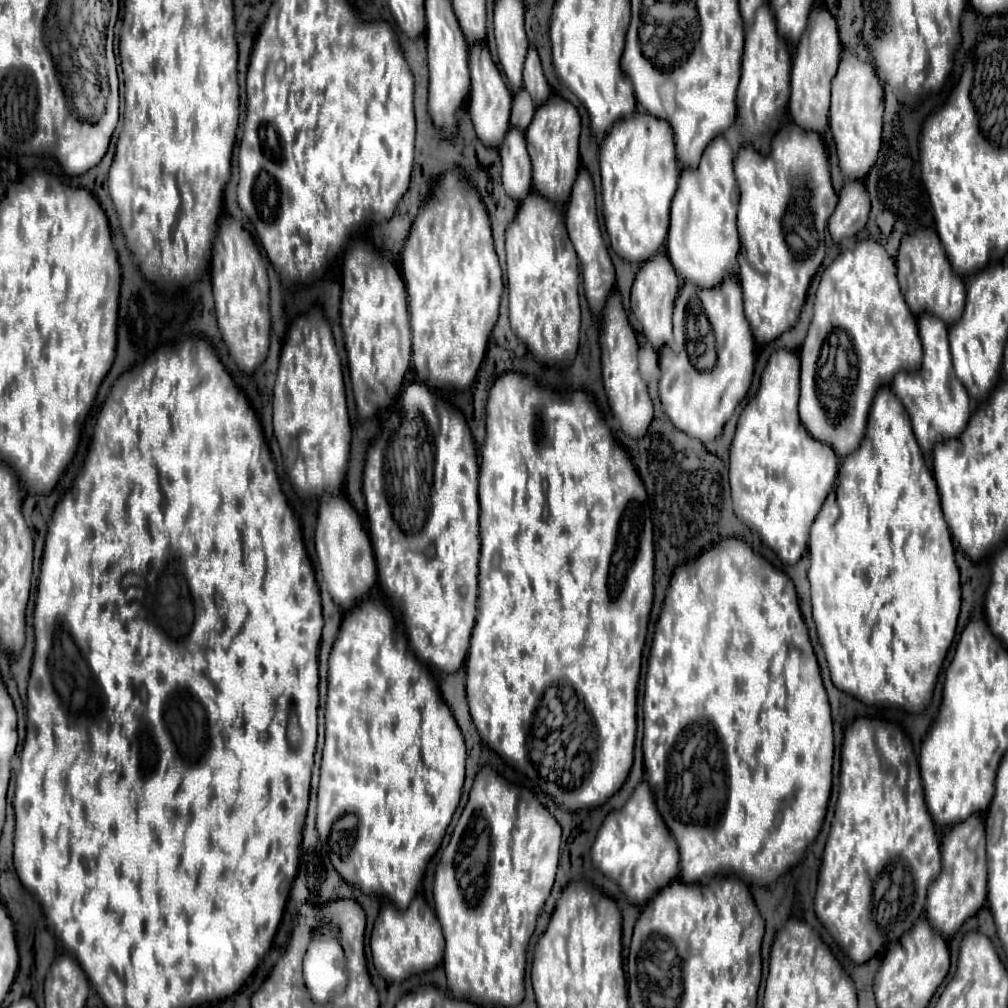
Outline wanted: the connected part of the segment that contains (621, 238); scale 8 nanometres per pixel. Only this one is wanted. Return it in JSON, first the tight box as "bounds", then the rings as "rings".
{"bounds":[599,113,679,263],"rings":[[[637,113],[627,121],[617,121],[601,145],[599,165],[603,165],[601,201],[611,249],[629,263],[643,263],[653,257],[667,239],[669,207],[679,181],[669,123],[649,113]]]}

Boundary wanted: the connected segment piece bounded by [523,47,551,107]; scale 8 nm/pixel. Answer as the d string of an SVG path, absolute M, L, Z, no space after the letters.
M529 47L527 59L525 59L525 67L523 67L523 89L529 91L529 95L533 95L533 103L535 107L541 107L541 103L545 103L545 99L549 99L549 85L543 77L543 69L541 69L541 61L537 55L535 47Z

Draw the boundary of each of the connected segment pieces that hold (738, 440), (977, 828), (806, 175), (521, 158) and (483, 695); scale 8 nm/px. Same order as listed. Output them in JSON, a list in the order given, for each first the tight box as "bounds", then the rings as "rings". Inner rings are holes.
[{"bounds":[729,349,839,565],"rings":[[[779,349],[769,357],[769,363],[761,377],[761,387],[753,399],[741,411],[737,433],[731,443],[729,455],[729,481],[731,481],[731,497],[733,497],[733,511],[737,519],[741,519],[751,531],[761,535],[761,541],[777,553],[777,557],[787,563],[795,565],[807,549],[809,529],[827,499],[839,469],[839,457],[835,451],[815,441],[799,421],[797,413],[799,403],[799,357],[797,353]]]},{"bounds":[925,815,987,939],"rings":[[[973,815],[967,821],[953,825],[945,833],[943,843],[941,843],[941,857],[943,857],[943,869],[929,887],[925,917],[929,925],[933,927],[933,931],[937,931],[943,939],[949,939],[985,903],[987,857],[985,857],[985,827],[981,821],[981,815]],[[973,831],[975,831],[975,843],[971,837]]]},{"bounds":[735,121,837,345],"rings":[[[785,121],[771,141],[769,155],[759,155],[751,147],[743,147],[735,157],[735,175],[739,183],[737,225],[741,233],[739,283],[743,289],[745,315],[757,345],[767,345],[791,329],[805,303],[807,287],[825,257],[825,227],[835,211],[837,195],[831,187],[829,161],[823,139],[817,133],[801,131],[795,123]]]},{"bounds":[499,127,531,203],"rings":[[[511,127],[499,147],[499,155],[503,161],[503,189],[511,199],[521,203],[531,193],[531,163],[525,147],[525,135]]]},{"bounds":[465,373,653,811],"rings":[[[505,373],[503,377],[499,377],[495,381],[495,385],[491,387],[489,391],[489,401],[487,401],[487,437],[484,439],[484,443],[481,447],[481,469],[479,469],[479,503],[481,503],[481,515],[479,515],[479,525],[481,525],[481,559],[479,559],[479,605],[477,605],[477,621],[475,621],[475,627],[471,633],[470,646],[467,653],[465,670],[466,670],[466,696],[469,701],[469,711],[481,739],[503,759],[507,761],[509,765],[513,765],[515,769],[519,769],[523,775],[527,775],[531,779],[531,783],[535,783],[545,795],[553,797],[557,805],[561,805],[563,809],[569,809],[569,811],[579,811],[579,809],[595,809],[595,807],[601,807],[611,795],[615,795],[629,771],[631,771],[631,765],[633,765],[633,755],[635,746],[635,699],[637,699],[637,683],[639,683],[639,669],[641,669],[641,651],[643,651],[643,645],[645,645],[645,635],[647,635],[647,623],[649,623],[649,613],[651,613],[651,603],[653,603],[653,525],[651,525],[651,513],[649,513],[649,507],[647,505],[647,493],[645,493],[645,487],[627,455],[627,451],[623,447],[619,447],[611,435],[611,431],[607,429],[597,405],[593,403],[593,399],[583,393],[583,391],[573,391],[571,395],[567,397],[561,397],[561,399],[555,399],[555,395],[549,395],[549,389],[543,389],[539,387],[535,381],[527,379],[525,375],[519,375],[519,373]],[[547,695],[547,701],[553,701],[553,703],[545,703],[549,705],[555,705],[555,715],[559,715],[559,725],[557,727],[557,733],[555,731],[547,731],[545,733],[545,745],[551,745],[551,753],[547,753],[547,749],[543,749],[543,759],[535,759],[531,757],[531,747],[529,747],[529,737],[531,737],[531,731],[533,731],[533,721],[535,721],[535,713],[537,713],[537,707],[541,705],[541,701],[545,699]]]}]

